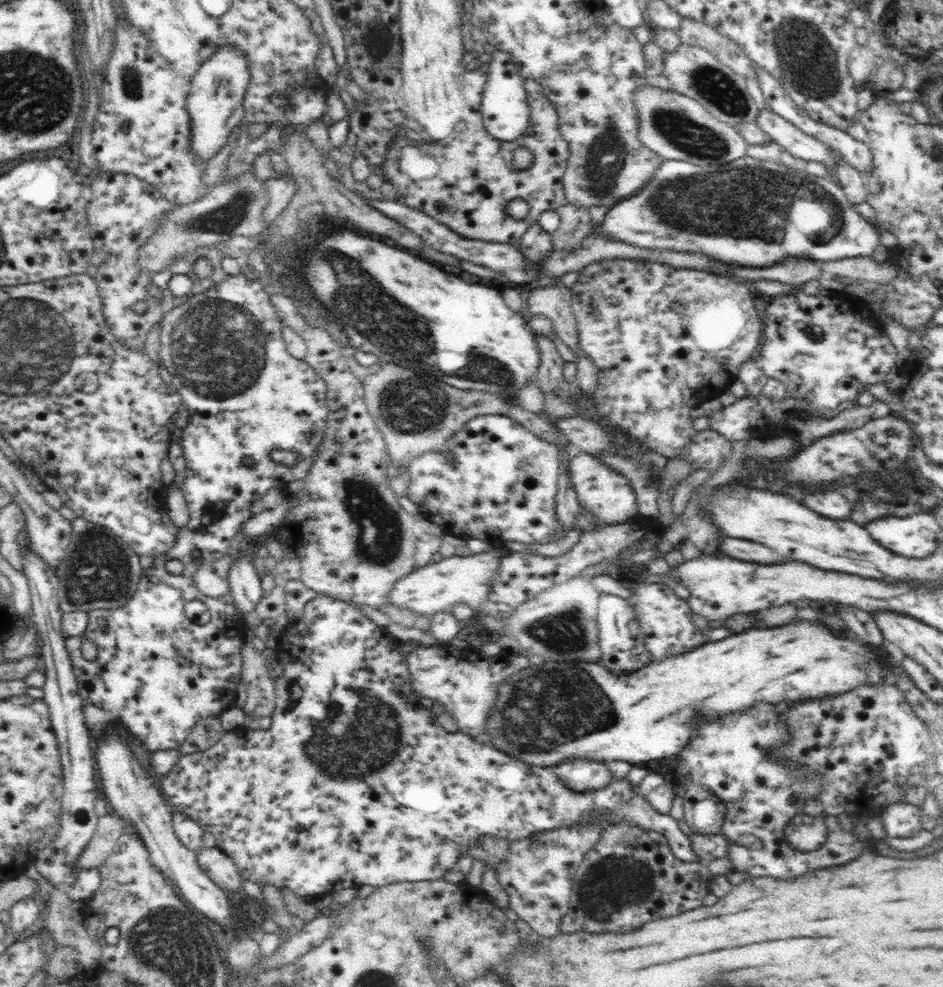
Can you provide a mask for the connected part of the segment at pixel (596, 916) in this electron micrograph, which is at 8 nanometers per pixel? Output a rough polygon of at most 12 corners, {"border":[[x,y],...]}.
{"border":[[621,823],[576,870],[562,932],[702,906],[716,867]]}

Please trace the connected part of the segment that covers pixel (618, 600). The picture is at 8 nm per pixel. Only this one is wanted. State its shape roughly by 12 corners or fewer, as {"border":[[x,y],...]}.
{"border":[[598,593],[599,663],[632,674],[651,663],[628,599]]}

